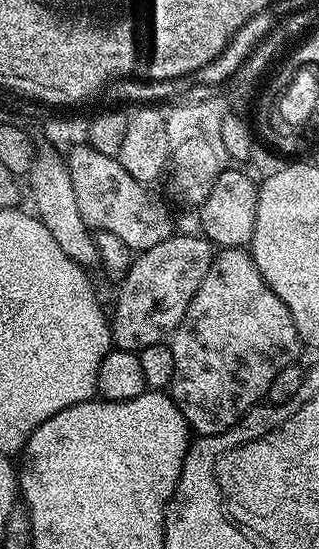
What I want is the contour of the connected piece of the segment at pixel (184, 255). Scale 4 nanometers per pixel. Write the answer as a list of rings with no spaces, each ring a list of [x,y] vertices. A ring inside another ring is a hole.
[[[202,234],[170,235],[161,245],[136,254],[130,267],[122,276],[119,300],[115,303],[115,315],[110,320],[111,338],[121,351],[140,352],[149,345],[170,340],[181,325],[193,297],[213,265],[216,248]]]

